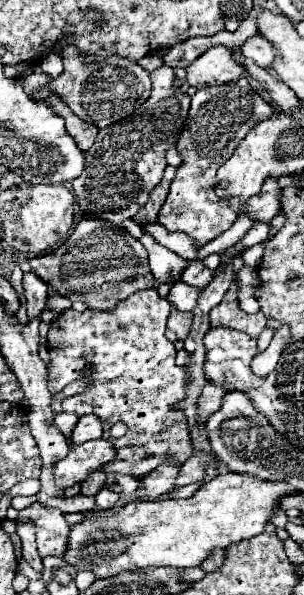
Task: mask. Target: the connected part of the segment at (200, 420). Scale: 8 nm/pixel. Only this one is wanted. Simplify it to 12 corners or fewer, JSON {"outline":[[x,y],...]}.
{"outline":[[206,383],[198,397],[198,427],[220,409],[228,389]]}

